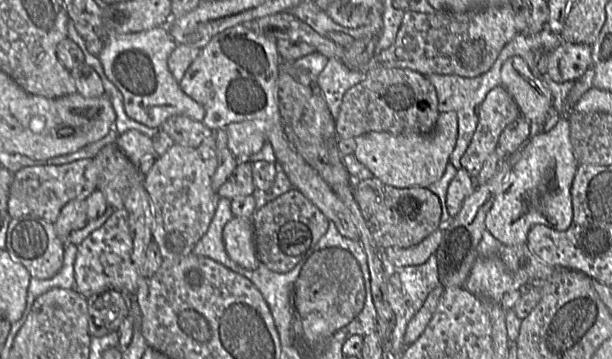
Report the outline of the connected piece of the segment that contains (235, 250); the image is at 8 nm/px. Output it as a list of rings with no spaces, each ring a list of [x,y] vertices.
[[[234,216],[223,229],[223,241],[229,257],[248,270],[260,264],[251,218]]]

